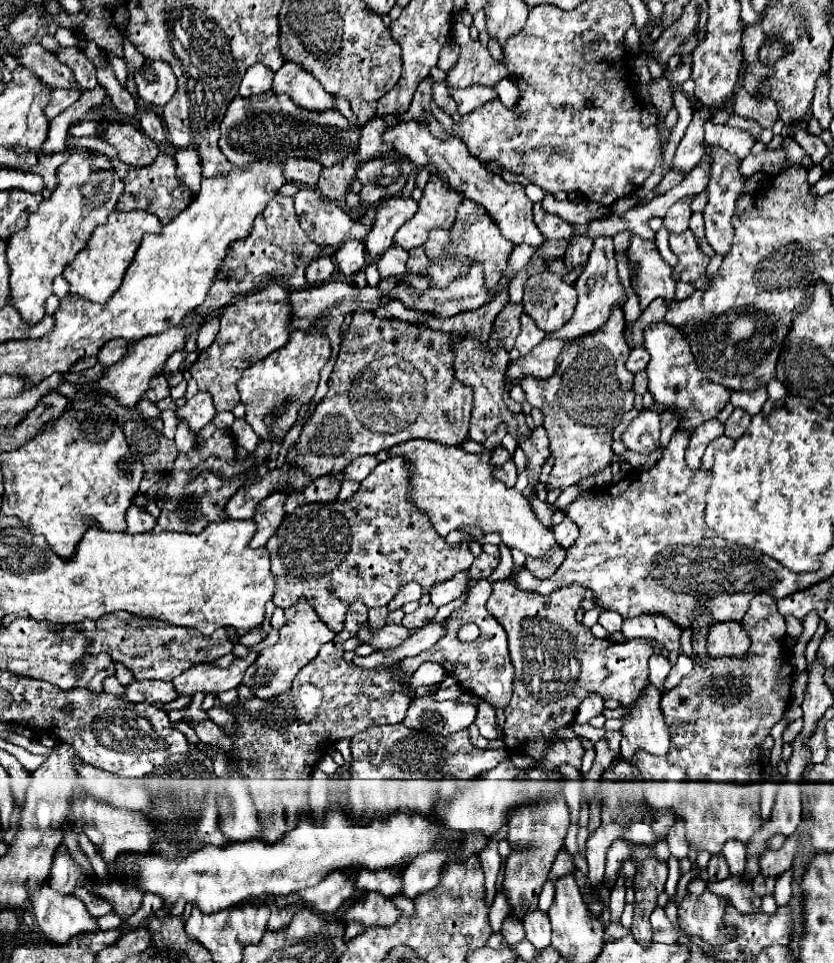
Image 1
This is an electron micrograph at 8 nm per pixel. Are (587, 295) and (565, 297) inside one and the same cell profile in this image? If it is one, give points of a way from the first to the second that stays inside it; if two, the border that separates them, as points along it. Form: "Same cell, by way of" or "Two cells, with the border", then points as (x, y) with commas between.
Two cells, with the border (547, 334), (553, 333), (554, 331), (561, 329), (572, 318), (572, 315), (574, 314), (577, 305), (578, 298), (576, 286), (574, 283)

